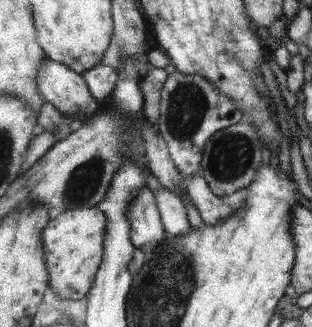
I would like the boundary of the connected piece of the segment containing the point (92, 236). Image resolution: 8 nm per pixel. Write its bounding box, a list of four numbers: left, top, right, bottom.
[41,206,106,300]

